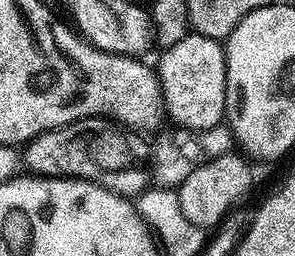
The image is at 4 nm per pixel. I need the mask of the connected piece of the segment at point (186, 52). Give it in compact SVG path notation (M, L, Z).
M189 32L179 43L164 50L161 62L155 65L161 83L164 112L174 126L182 129L210 129L225 121L225 46L218 38Z

